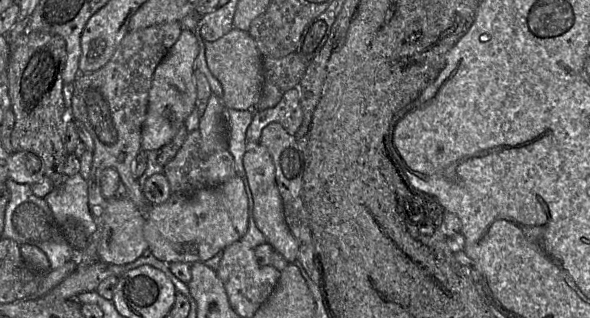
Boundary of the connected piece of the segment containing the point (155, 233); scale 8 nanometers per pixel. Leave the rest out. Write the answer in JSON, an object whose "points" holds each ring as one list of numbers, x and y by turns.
{"points":[[235,175,226,182,202,188,190,195,171,195,161,205,149,205,146,211,143,233,148,244,148,252,167,263,206,263,212,257,240,241,248,229,248,201,242,179]]}

